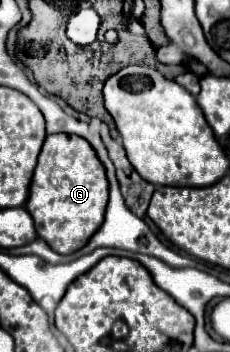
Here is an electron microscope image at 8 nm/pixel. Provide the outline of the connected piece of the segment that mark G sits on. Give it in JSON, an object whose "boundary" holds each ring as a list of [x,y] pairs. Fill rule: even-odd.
{"boundary":[[[50,134],[38,156],[26,210],[34,220],[36,232],[58,254],[80,250],[104,220],[108,202],[108,182],[92,146],[72,134]]]}

